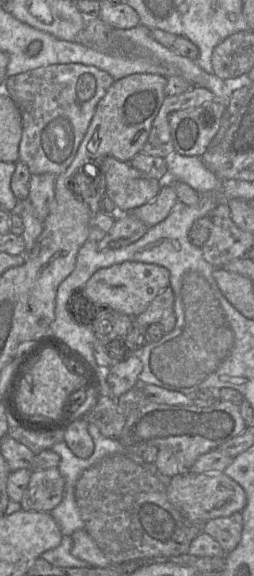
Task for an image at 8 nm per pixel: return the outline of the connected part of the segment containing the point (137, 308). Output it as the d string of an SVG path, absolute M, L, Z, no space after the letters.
M125 261L97 270L86 282L83 298L102 304L117 312L136 317L144 312L153 299L170 284L169 271L160 265Z

